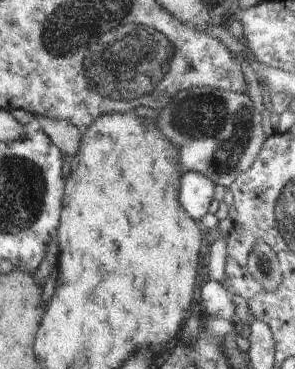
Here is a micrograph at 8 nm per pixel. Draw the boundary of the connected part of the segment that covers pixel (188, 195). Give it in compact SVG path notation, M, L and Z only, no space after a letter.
M195 171L184 172L179 187L179 205L191 219L199 221L208 213L214 192L215 183L211 181L211 177Z

